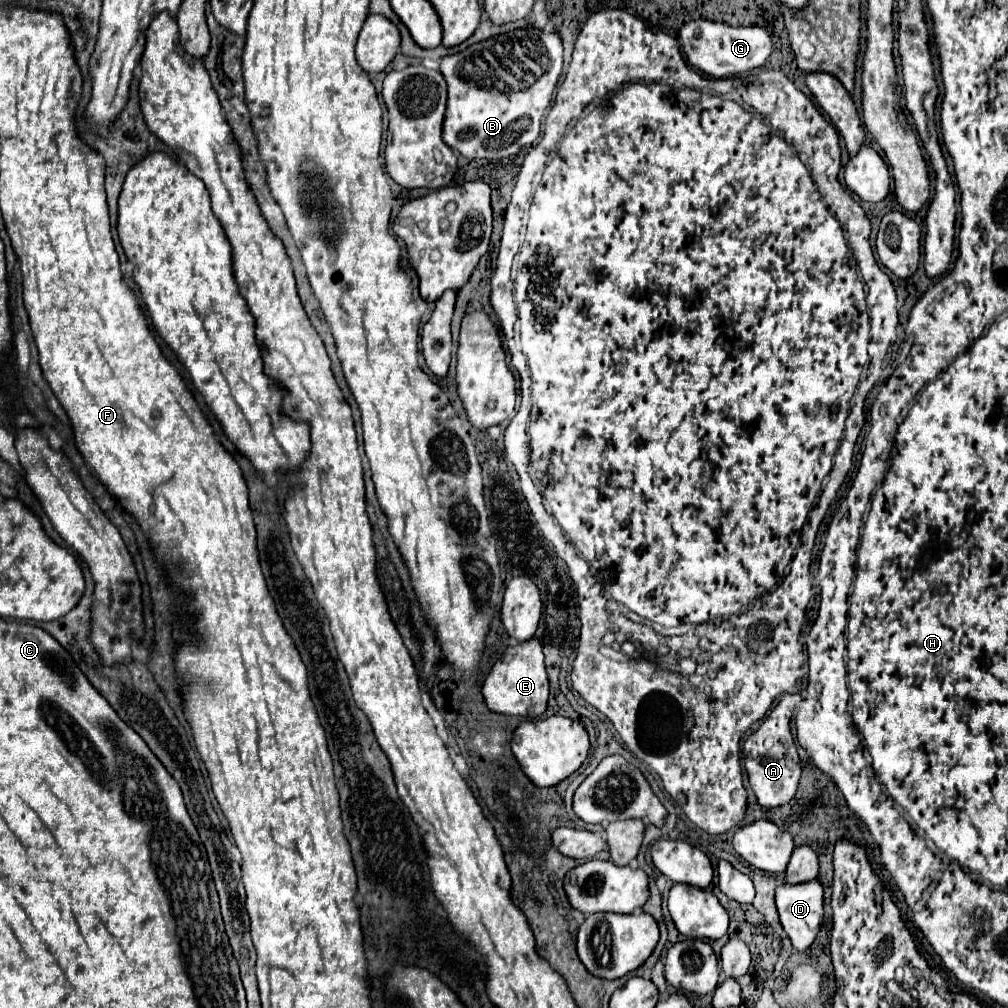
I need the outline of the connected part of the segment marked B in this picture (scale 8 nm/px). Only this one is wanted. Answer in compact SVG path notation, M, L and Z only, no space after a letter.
M518 28L518 30L512 30L512 32L500 34L500 36L488 38L484 42L472 44L472 46L468 46L466 50L462 50L458 54L444 56L440 60L440 72L442 72L442 76L444 76L446 84L448 84L448 104L446 104L446 116L444 116L444 126L442 126L442 140L444 140L444 144L448 144L452 150L456 150L458 154L462 154L468 160L488 160L488 162L496 162L496 160L510 158L510 156L518 154L520 148L530 146L540 136L540 120L542 120L542 114L548 108L548 104L552 100L552 92L554 92L554 88L558 84L558 78L562 74L562 40L560 40L560 36L556 32L548 34L548 32L542 32L538 28Z

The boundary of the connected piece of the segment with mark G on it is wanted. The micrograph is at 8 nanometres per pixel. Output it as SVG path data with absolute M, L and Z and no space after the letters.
M694 20L679 30L678 37L687 61L712 78L738 76L754 68L760 68L772 54L770 34L760 26L732 28L722 22Z

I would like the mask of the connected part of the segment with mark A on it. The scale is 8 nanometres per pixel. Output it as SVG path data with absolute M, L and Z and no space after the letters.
M784 694L776 708L764 718L760 728L748 736L744 742L744 766L748 772L750 786L764 808L776 808L790 802L796 794L798 780L800 780L800 756L790 732L790 720L794 708L800 704L800 694Z

